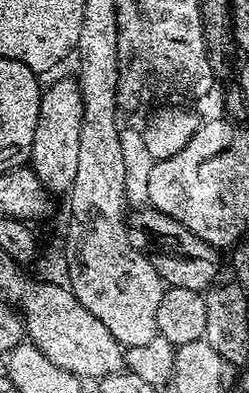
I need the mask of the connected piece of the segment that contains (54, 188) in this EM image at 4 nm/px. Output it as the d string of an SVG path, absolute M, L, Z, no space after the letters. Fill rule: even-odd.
M62 79L43 90L39 103L38 125L34 125L32 142L32 172L53 193L71 192L72 182L78 173L78 145L82 141L82 117L85 107L79 84Z

